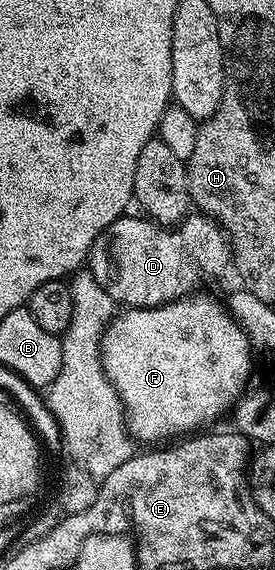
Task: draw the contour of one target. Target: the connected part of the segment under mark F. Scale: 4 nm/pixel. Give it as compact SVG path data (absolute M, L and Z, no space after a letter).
M198 295L181 296L154 308L127 307L119 311L103 331L103 372L122 400L126 427L135 441L166 442L213 425L210 424L213 420L233 409L251 383L252 349L242 325L230 315L230 309L223 301L221 304L214 296Z

